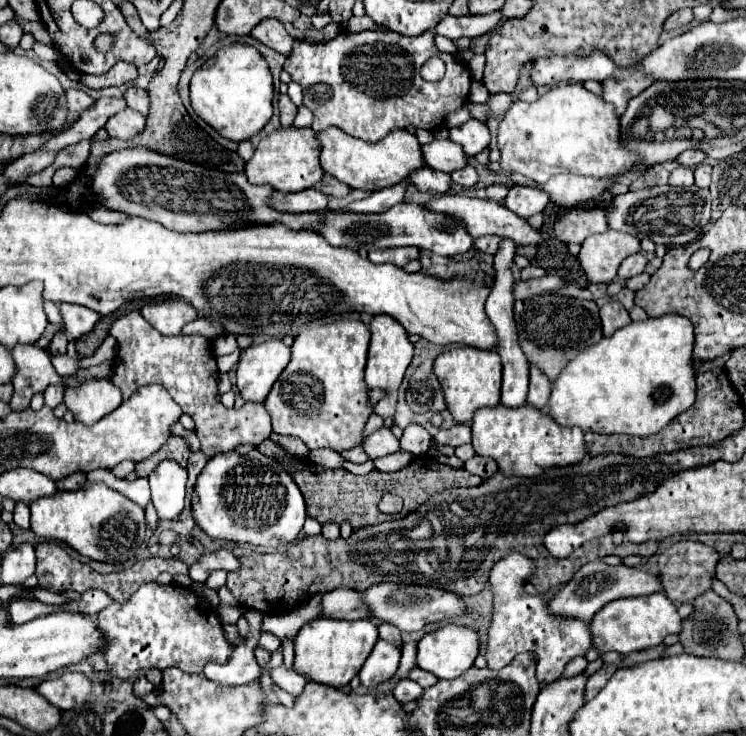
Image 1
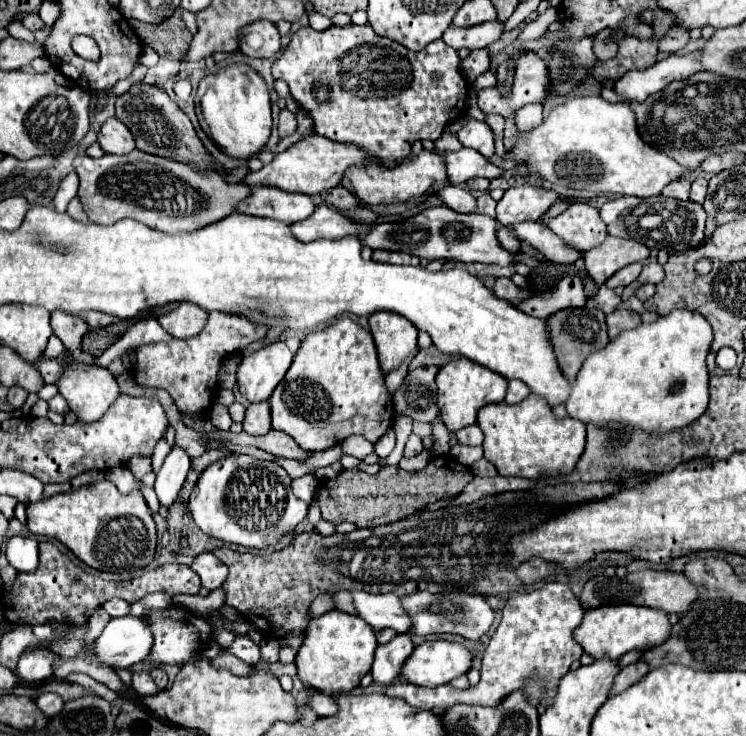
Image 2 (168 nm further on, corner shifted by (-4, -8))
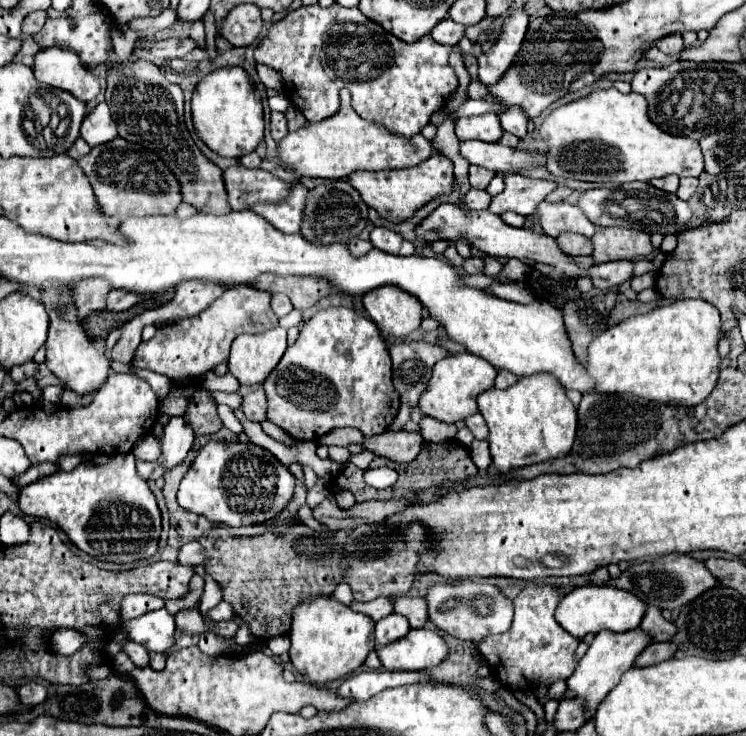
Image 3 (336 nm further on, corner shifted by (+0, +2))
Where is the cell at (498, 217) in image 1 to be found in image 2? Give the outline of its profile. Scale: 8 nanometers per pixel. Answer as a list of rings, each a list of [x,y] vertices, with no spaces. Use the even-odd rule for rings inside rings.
[[[541,221],[517,223],[513,225],[513,233],[519,237],[519,241],[529,241],[537,251],[545,255],[545,259],[553,263],[575,263],[581,257],[581,253],[575,247],[569,247]]]

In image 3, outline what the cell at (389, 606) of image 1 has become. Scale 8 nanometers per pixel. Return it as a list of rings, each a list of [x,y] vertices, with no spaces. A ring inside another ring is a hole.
[[[465,579],[457,583],[435,583],[429,587],[425,601],[429,611],[429,621],[437,629],[473,643],[493,633],[505,633],[513,619],[511,601],[503,597],[503,593],[497,587],[473,579]]]

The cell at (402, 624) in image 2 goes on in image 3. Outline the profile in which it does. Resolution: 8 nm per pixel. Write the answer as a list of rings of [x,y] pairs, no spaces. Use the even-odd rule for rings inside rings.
[[[393,597],[393,613],[407,617],[411,627],[423,627],[427,623],[427,609],[423,597]]]

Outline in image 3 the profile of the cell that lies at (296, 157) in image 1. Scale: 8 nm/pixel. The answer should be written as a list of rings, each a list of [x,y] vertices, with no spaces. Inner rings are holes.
[[[347,89],[341,91],[341,99],[347,99],[347,105],[341,107],[341,113],[337,113],[337,117],[329,117],[329,121],[309,123],[295,133],[287,133],[285,139],[277,145],[279,163],[287,171],[293,171],[299,179],[345,179],[353,171],[403,169],[419,165],[433,153],[431,143],[423,135],[413,135],[411,139],[393,137],[393,133],[381,129],[381,125],[361,119],[349,105]]]

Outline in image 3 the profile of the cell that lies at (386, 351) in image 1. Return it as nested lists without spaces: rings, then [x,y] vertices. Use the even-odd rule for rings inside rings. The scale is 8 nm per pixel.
[[[373,289],[363,297],[371,321],[393,339],[403,339],[421,325],[421,303],[401,289]]]

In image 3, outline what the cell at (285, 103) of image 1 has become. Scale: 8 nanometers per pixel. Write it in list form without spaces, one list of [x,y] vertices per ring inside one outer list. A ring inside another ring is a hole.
[[[271,113],[271,135],[277,143],[287,135],[287,119],[283,113]]]

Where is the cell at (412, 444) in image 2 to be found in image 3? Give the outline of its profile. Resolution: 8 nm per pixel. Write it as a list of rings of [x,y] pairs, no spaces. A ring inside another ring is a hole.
[[[384,431],[381,435],[365,437],[363,447],[377,453],[377,455],[385,455],[393,461],[407,463],[407,461],[415,459],[417,453],[421,451],[423,437],[421,437],[421,433],[407,433],[407,431],[391,433],[391,431]]]

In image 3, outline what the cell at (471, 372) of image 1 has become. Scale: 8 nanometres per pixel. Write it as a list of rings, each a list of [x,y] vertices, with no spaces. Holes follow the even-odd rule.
[[[469,351],[447,355],[439,363],[435,363],[433,375],[429,381],[429,389],[421,395],[419,409],[423,411],[423,415],[435,417],[445,423],[461,421],[477,411],[477,403],[475,403],[477,395],[491,389],[495,383],[495,377],[497,377],[497,369],[493,365],[489,365],[485,359],[481,359]]]

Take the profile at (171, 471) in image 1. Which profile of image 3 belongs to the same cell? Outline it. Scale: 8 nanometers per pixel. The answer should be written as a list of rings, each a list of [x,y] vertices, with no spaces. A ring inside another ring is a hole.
[[[173,417],[165,425],[165,435],[161,439],[161,467],[165,473],[177,467],[187,457],[193,439],[193,429],[185,425],[183,417]]]

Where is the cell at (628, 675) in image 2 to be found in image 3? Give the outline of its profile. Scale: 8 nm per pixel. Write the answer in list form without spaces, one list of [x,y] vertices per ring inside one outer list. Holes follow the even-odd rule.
[[[651,643],[649,649],[645,649],[633,663],[633,667],[649,667],[655,663],[661,663],[673,655],[673,645],[669,643]]]

